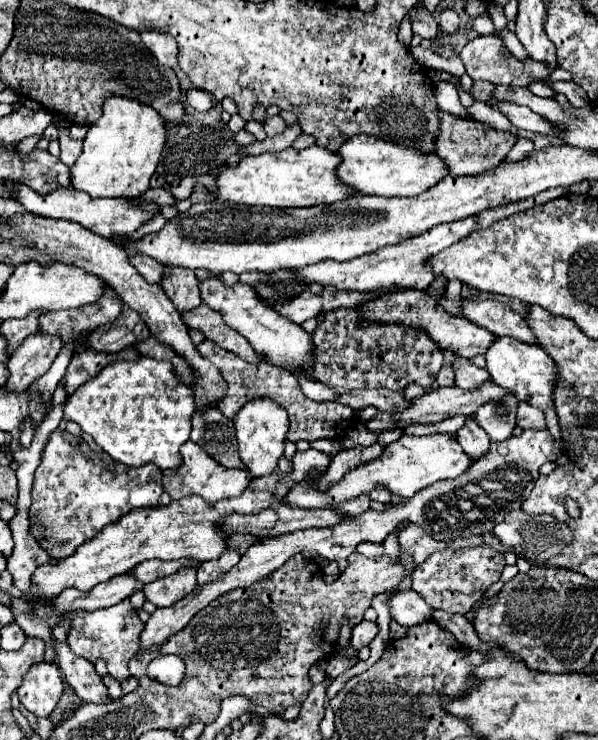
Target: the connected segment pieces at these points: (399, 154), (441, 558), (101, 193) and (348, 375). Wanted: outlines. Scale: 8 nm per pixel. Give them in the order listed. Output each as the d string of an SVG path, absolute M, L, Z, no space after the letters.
M357 134L347 140L337 152L341 164L337 168L339 180L349 184L357 194L371 196L417 196L419 192L435 186L443 176L447 176L445 162L437 154L421 154L417 150L379 140L369 134Z
M445 548L431 554L423 564L419 564L419 568L415 568L415 572L411 574L413 590L419 592L435 610L467 614L471 610L471 604L479 602L487 588L501 578L503 568L503 554L495 552L493 548Z
M109 96L109 98L105 100L105 104L103 104L103 114L101 114L101 118L99 118L93 126L89 126L87 138L83 140L83 152L81 152L81 156L79 156L77 162L71 166L71 186L73 186L75 190L87 192L91 198L135 198L135 196L143 194L143 192L149 188L149 180L151 180L151 176L153 176L153 172L155 172L155 168L157 168L157 164L159 164L163 146L165 146L165 120L163 120L163 116L159 116L157 112L153 112L151 106L141 104L139 100L131 100L131 98L125 98L125 96Z
M339 308L325 314L325 320L317 324L317 332L313 334L315 344L315 378L333 388L333 392L345 394L355 388L391 388L399 390L405 388L409 382L421 386L433 386L437 372L443 364L443 354L439 346L423 332L411 330L399 324L359 324L359 316L355 308Z

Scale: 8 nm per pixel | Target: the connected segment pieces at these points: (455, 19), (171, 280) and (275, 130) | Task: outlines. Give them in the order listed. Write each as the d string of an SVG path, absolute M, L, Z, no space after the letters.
M445 8L439 16L439 30L445 36L453 36L459 32L459 14L453 8Z
M163 266L167 276L163 278L163 290L175 304L179 312L193 310L201 304L199 296L199 280L195 278L193 270L189 268L173 268L173 266Z
M271 116L271 118L265 120L265 132L267 132L267 136L277 136L277 134L281 134L285 128L287 128L287 124L285 124L279 116Z

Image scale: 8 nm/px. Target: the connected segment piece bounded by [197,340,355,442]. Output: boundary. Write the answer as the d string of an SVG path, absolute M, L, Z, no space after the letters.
M203 340L197 346L199 354L205 360L211 360L211 364L215 364L223 376L223 380L227 380L227 394L223 396L223 400L217 400L215 406L229 418L233 420L237 416L237 412L251 400L251 398L271 398L273 402L277 402L281 408L285 408L285 412L289 414L289 442L299 442L299 440L319 440L319 438L337 438L345 432L345 428L351 424L353 420L353 410L347 408L345 404L339 402L315 402L309 400L307 396L301 394L299 384L295 380L293 374L289 374L283 368L277 368L273 364L247 364L245 360L241 360L239 356L235 356L233 352L227 352L223 348L219 348L217 344L213 344L211 340Z

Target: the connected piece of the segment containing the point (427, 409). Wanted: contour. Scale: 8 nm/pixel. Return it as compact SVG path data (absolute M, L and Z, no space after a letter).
M487 380L487 384L481 384L479 388L475 388L475 392L467 392L463 388L457 388L457 386L451 386L451 388L435 388L431 390L429 394L423 394L423 396L417 396L415 402L411 404L409 410L401 412L401 414L387 414L387 412L379 412L373 420L367 422L367 428L369 430L375 430L375 432L381 432L383 428L393 428L397 426L395 422L403 422L403 424L409 424L409 422L421 422L421 424L429 424L429 422L441 422L445 418L451 418L455 414L471 414L475 412L481 404L485 404L487 400L499 400L499 396L505 396L505 394L513 394L513 392L507 392L505 388L499 388L493 380Z

